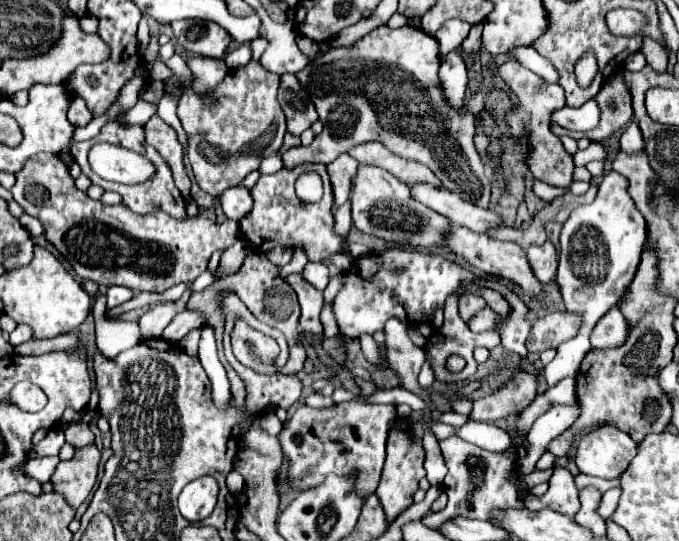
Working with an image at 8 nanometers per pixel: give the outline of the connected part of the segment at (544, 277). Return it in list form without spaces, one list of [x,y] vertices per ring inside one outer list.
[[[546,241],[540,247],[528,247],[526,257],[534,277],[540,283],[550,283],[554,279],[556,267],[558,267],[558,253],[550,241]]]

